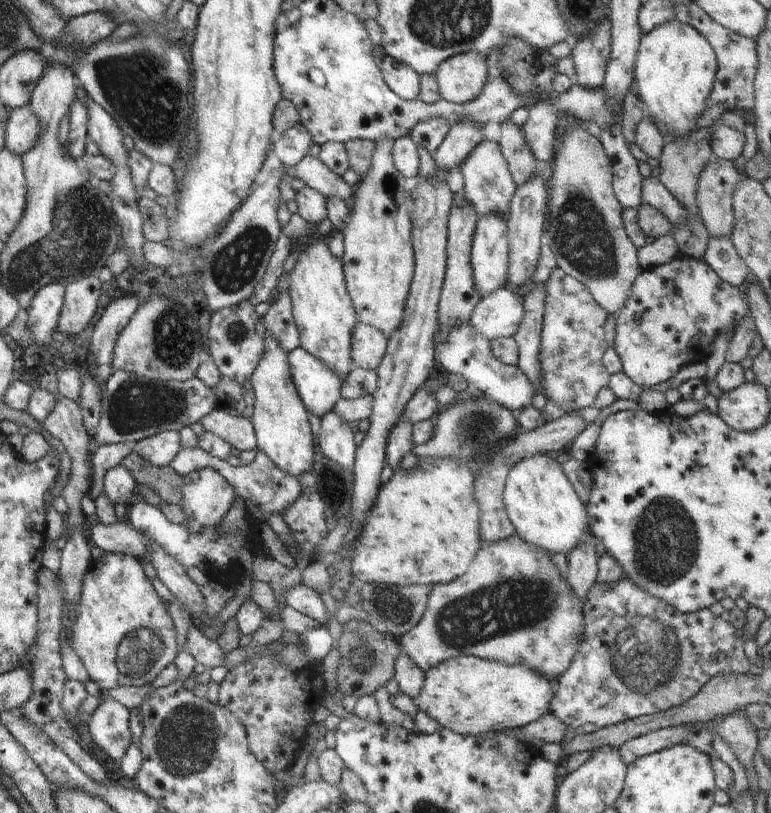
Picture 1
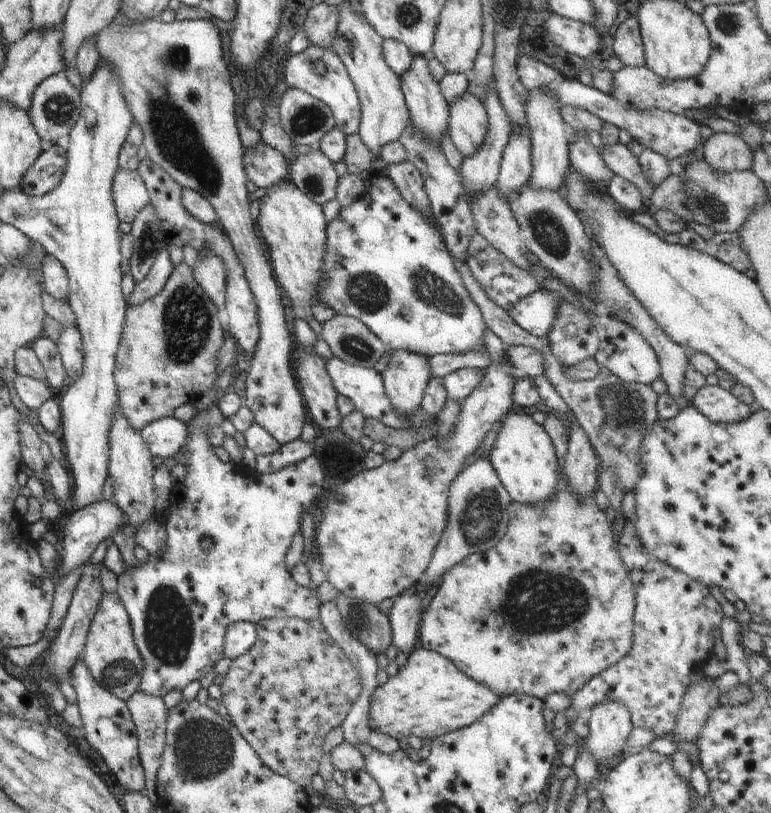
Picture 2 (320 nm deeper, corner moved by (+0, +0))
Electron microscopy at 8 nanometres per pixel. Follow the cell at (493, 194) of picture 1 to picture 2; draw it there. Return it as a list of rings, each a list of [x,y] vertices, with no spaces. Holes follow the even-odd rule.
[[[466,91],[448,105],[448,132],[463,157],[471,155],[484,142],[488,132],[487,112],[483,102]]]

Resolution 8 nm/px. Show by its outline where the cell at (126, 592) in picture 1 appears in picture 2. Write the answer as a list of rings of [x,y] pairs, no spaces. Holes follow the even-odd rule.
[[[104,592],[90,627],[90,634],[86,637],[83,650],[84,662],[100,686],[103,686],[110,695],[127,701],[139,690],[144,663],[133,639],[127,610],[117,593]]]

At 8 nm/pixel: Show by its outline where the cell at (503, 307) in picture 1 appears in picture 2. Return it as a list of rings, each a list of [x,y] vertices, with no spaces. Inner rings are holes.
[[[542,288],[517,302],[509,315],[512,320],[529,333],[546,339],[559,317],[559,293]]]

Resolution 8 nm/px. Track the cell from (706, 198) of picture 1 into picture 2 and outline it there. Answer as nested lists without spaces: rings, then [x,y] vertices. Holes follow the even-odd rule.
[[[714,133],[704,140],[703,157],[717,170],[725,173],[750,171],[752,149],[734,133]]]

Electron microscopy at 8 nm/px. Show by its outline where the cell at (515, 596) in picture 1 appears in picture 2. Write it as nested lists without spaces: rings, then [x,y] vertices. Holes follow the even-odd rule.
[[[546,412],[548,416],[543,427],[553,442],[557,456],[558,468],[555,494],[550,495],[548,500],[543,500],[537,505],[512,502],[507,512],[509,514],[509,523],[506,534],[497,541],[494,548],[489,548],[483,553],[468,555],[443,574],[440,588],[438,588],[438,592],[428,604],[427,609],[421,614],[419,622],[418,634],[420,634],[420,646],[422,648],[437,652],[450,659],[456,665],[456,668],[459,668],[466,676],[486,685],[499,697],[516,693],[530,695],[544,701],[548,694],[562,692],[562,694],[566,694],[568,698],[571,698],[592,677],[622,660],[622,657],[626,656],[630,650],[633,641],[635,590],[629,572],[625,569],[625,564],[618,552],[619,538],[612,533],[612,523],[608,521],[605,510],[600,508],[594,494],[585,499],[579,499],[570,488],[569,480],[563,471],[564,459],[569,447],[568,434],[566,434],[564,424],[556,416],[548,413]]]

